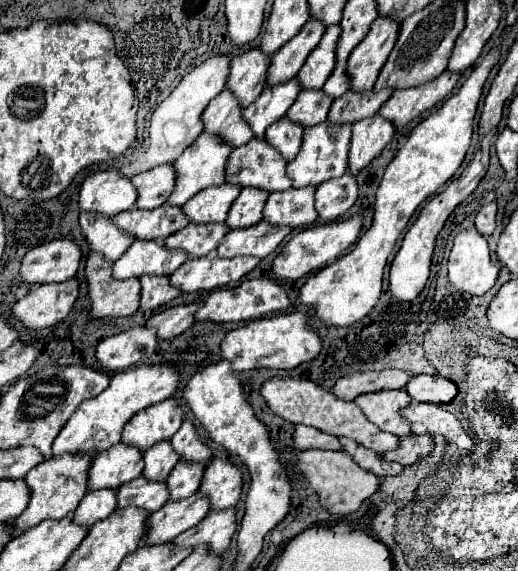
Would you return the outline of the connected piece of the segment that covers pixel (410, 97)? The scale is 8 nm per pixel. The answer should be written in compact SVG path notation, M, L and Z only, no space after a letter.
M445 71L441 73L441 77L435 77L427 85L395 89L393 97L389 97L389 101L385 101L385 105L381 107L381 113L383 117L391 119L395 127L403 127L423 111L433 109L439 101L447 99L453 93L459 77L461 73Z

